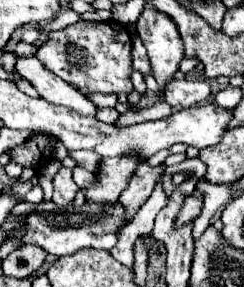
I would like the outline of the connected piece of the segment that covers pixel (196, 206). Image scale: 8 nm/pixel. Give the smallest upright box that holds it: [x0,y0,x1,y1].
[176,190,202,224]

